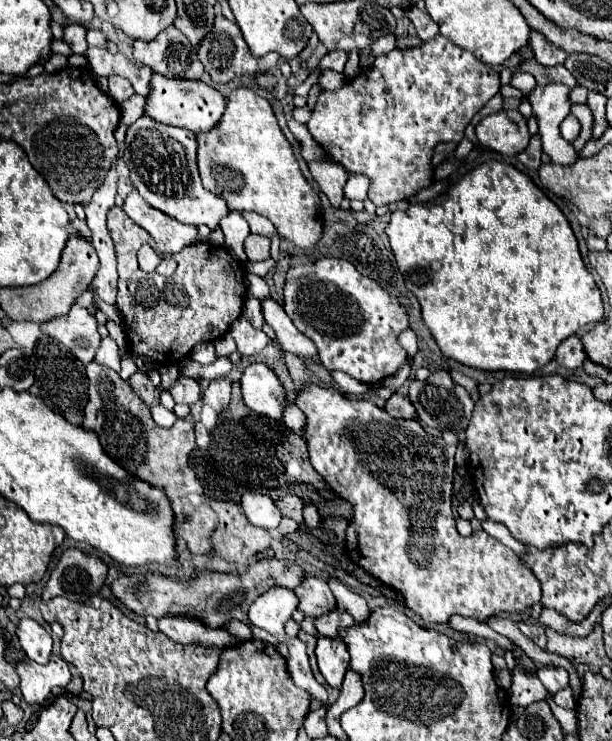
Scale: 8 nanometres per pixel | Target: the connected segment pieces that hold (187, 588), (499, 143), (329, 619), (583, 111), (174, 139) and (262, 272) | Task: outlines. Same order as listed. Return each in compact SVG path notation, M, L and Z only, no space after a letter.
M271 557L271 559L255 561L253 565L239 571L237 575L201 573L191 583L177 583L167 577L155 577L155 575L139 575L139 577L121 575L119 579L113 581L111 591L127 609L131 609L133 613L143 615L143 617L153 615L155 619L159 619L163 615L195 615L195 617L201 617L201 621L205 621L211 627L221 627L221 625L237 619L251 629L253 639L261 639L261 641L273 645L275 649L279 649L279 643L277 643L277 639L273 639L273 635L269 635L267 631L261 631L249 623L247 611L249 611L251 603L259 595L263 595L269 587L281 585L287 589L295 589L301 583L301 579L305 579L305 571L301 569L299 563L281 561L281 559Z
M501 109L499 113L487 115L475 127L477 139L481 145L495 149L503 155L517 155L521 153L531 139L527 129L527 119L515 109Z
M335 609L335 611L329 611L327 615L321 615L315 619L315 627L321 635L325 637L339 637L339 631L343 629L349 629L355 625L355 619L341 611L341 609Z
M586 104L572 105L570 112L581 124L581 132L578 138L572 143L575 150L580 151L585 143L592 137L593 116Z
M143 115L127 129L123 157L139 195L169 217L185 225L207 225L215 231L219 229L221 219L229 215L227 203L219 195L205 191L201 185L197 169L197 137L191 131L169 127Z
M267 259L267 261L261 262L248 261L247 270L255 271L259 277L265 277L265 275L267 275L267 271L269 271L269 269L273 269L275 265L277 265L277 263L275 263L275 259Z

